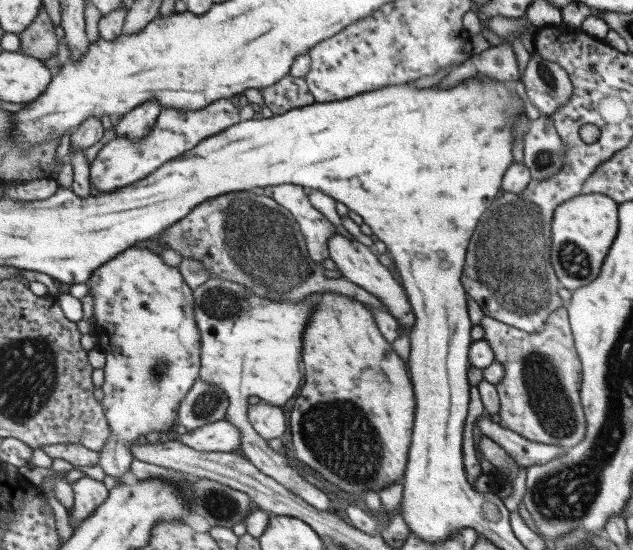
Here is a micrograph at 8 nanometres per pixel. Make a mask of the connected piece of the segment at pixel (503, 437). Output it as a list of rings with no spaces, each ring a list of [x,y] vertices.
[[[480,414],[476,417],[476,425],[488,439],[491,439],[504,449],[518,466],[530,467],[531,465],[546,463],[556,456],[560,456],[566,448],[533,442],[510,429],[490,420],[490,415]]]

